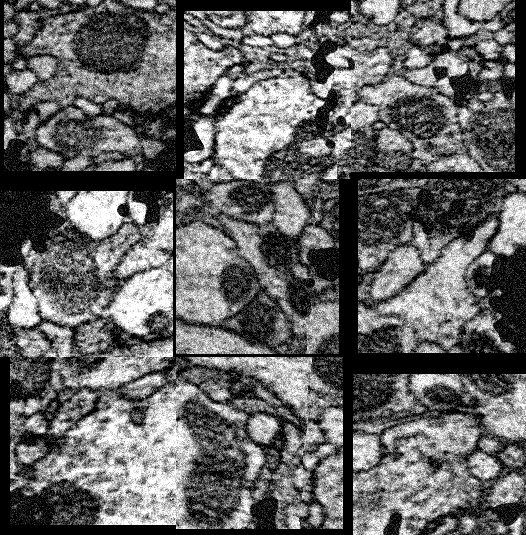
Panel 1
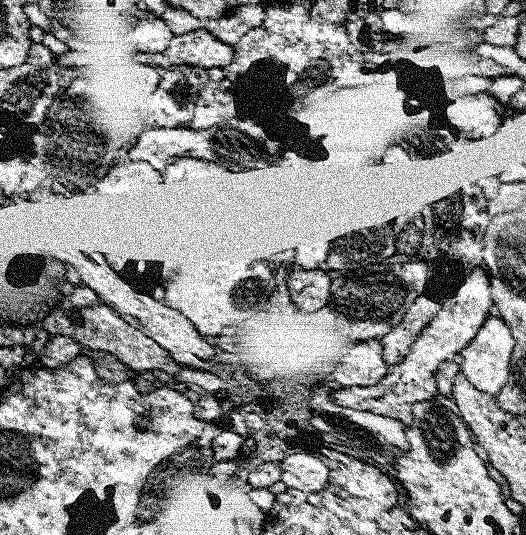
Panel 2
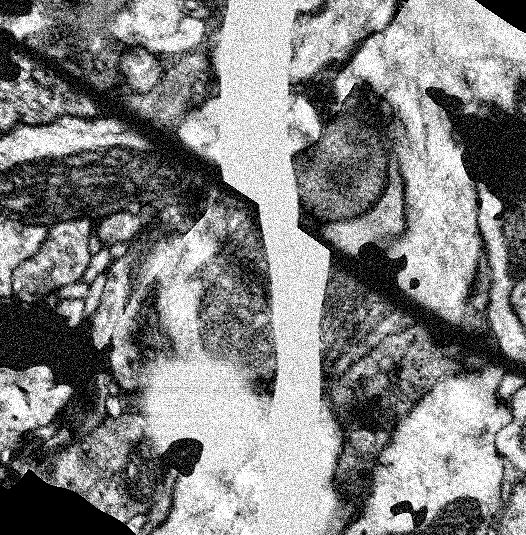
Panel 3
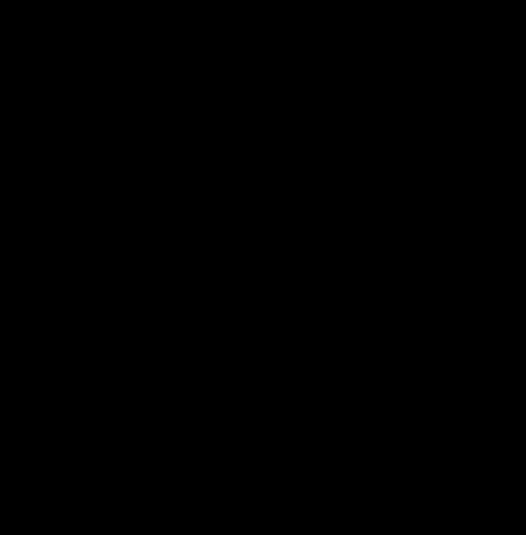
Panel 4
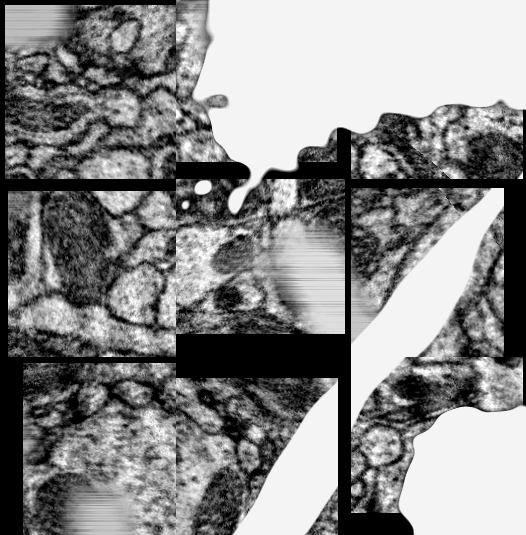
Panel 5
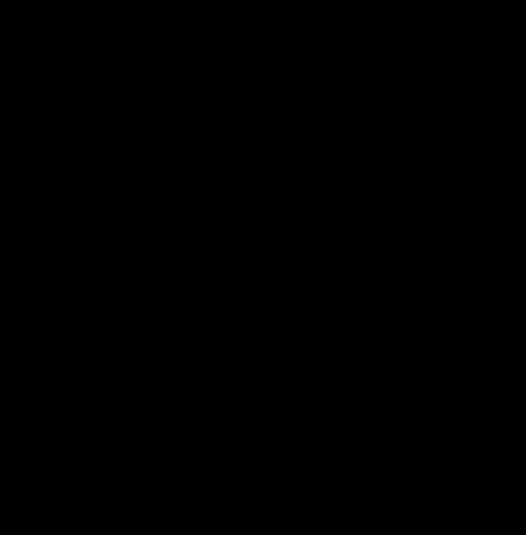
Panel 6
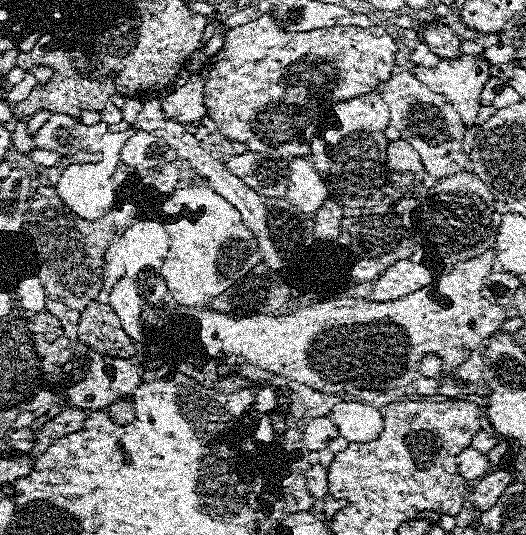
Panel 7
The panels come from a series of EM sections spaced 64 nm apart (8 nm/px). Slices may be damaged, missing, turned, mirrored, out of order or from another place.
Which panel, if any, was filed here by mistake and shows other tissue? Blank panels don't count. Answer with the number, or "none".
3

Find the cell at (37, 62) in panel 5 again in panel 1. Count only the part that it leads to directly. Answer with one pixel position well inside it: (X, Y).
(151, 62)

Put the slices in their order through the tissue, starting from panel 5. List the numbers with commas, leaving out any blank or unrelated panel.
5, 2, 1, 7

